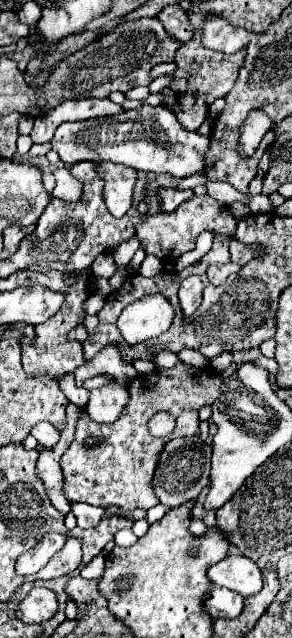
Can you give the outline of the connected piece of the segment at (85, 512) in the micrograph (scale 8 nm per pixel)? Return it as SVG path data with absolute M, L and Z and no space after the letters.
M74 502L72 504L72 514L76 516L76 522L78 522L80 528L94 528L100 522L104 510L96 508L96 506L90 506L90 504Z

